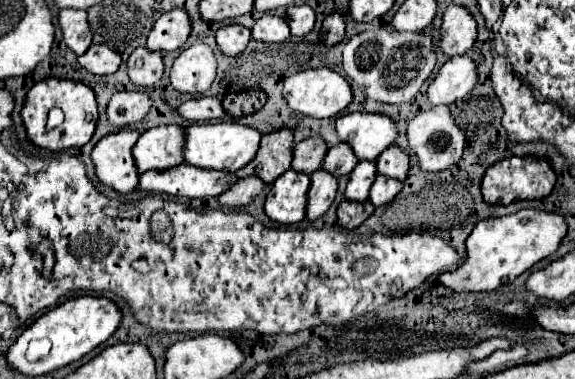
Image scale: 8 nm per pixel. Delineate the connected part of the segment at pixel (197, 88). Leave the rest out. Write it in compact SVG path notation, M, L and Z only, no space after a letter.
M192 44L186 48L172 66L172 88L186 94L200 94L210 88L216 76L216 58L206 44Z

